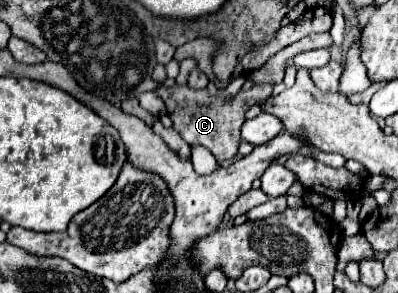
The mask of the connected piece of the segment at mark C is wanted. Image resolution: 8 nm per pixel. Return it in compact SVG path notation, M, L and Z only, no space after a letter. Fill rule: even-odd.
M172 84L168 88L158 88L158 94L166 104L166 112L172 120L174 130L190 146L208 148L218 160L218 164L224 164L234 160L238 154L238 146L242 142L240 128L246 120L244 118L246 110L272 96L272 84L254 84L250 90L240 90L232 98L212 98L206 90L192 90L188 86L178 86L178 84Z

